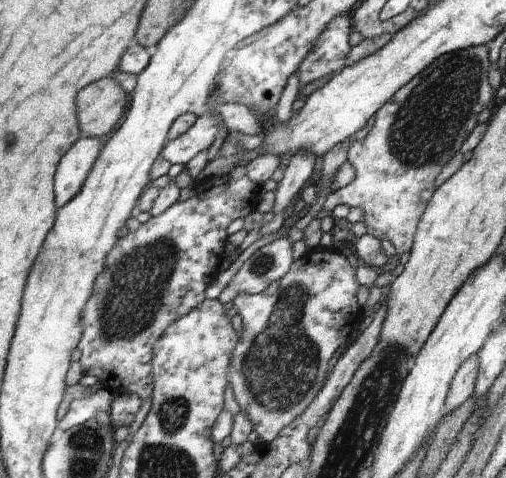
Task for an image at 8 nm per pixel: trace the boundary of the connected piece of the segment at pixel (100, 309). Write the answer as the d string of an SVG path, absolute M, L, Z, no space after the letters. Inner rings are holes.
M239 164L227 174L223 175L211 175L208 178L204 178L200 182L195 184L195 195L184 202L177 201L171 207L167 208L162 214L156 217L152 217L147 222L141 223L140 227L135 232L129 231L124 237L119 237L117 244L113 247L113 250L109 252L107 258L105 258L105 268L103 272L97 276L95 280L95 286L93 286L93 294L91 298L87 300L83 312L81 312L81 323L83 324L83 334L79 341L78 349L81 351L81 357L79 362L83 366L84 374L95 376L100 380L100 383L105 389L112 389L116 393L137 393L137 396L141 400L149 399L149 396L153 396L154 384L153 384L153 347L161 335L165 332L165 329L169 324L174 323L175 320L189 314L191 310L197 308L201 302L205 301L205 290L209 284L217 277L219 273L219 267L225 257L225 243L228 238L227 227L233 220L238 218L245 218L250 214L261 200L263 190L259 184L251 182L247 174L245 174L245 166Z

